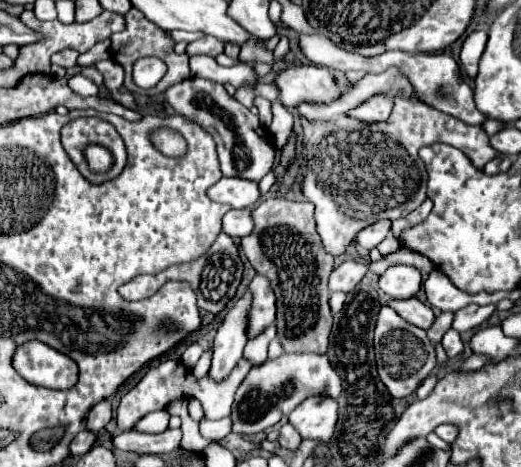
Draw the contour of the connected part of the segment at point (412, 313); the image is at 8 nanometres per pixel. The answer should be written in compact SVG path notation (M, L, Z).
M407 298L407 300L391 300L389 306L399 312L401 318L405 318L409 324L415 324L423 330L429 330L431 324L435 322L435 314L429 306L421 304L417 298Z

